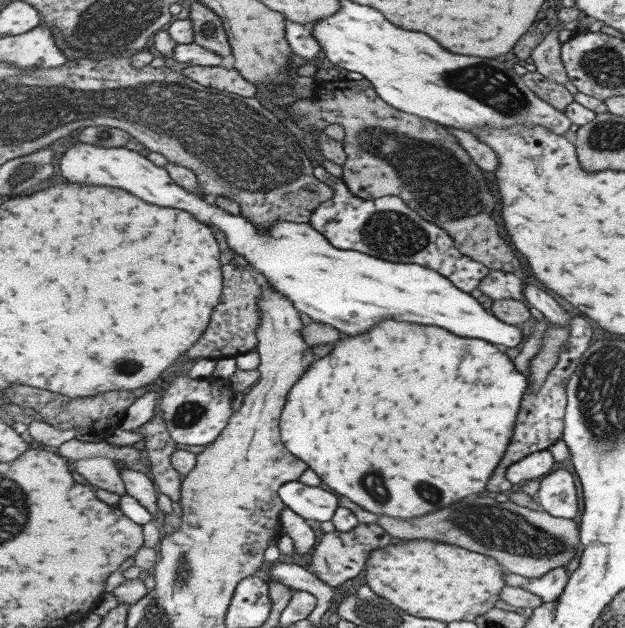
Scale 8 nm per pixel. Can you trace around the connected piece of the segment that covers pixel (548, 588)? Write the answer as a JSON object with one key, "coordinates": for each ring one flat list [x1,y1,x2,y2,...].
{"coordinates":[[565,565,556,567,552,571,535,579,521,577,510,571,505,571,506,582,509,585,522,587,530,591,533,595,541,598,543,603,554,603,564,591,564,585,568,581,568,575,565,572]]}

